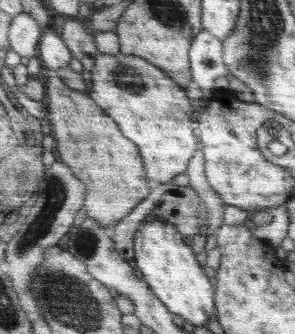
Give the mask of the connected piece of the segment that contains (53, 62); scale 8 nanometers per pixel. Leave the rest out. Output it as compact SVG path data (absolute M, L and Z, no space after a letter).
M45 28L41 35L38 50L37 57L46 69L57 71L59 68L69 66L70 51L63 43L62 34L59 35L57 31Z

